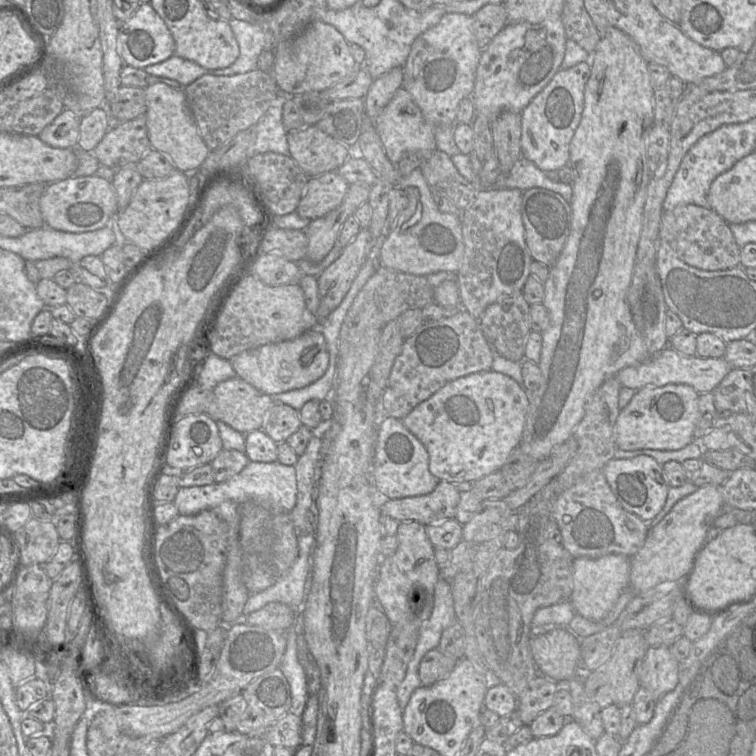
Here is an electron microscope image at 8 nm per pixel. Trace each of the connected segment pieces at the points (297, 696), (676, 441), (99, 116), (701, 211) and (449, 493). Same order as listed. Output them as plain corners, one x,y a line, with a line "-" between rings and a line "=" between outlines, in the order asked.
292,626
285,632
286,650
282,657
279,669
286,677
291,690
292,705
289,712
299,716
308,700
307,678
303,667
298,661
296,634
=
686,384
647,386
636,391
617,417
614,426
616,447
625,451
639,449
675,451
684,448
694,441
694,431
699,419
699,395
=
98,107
81,117
77,148
93,152
105,133
110,129
110,120
105,109
=
687,204
663,211
659,240
666,241
684,263
700,270
716,271
740,266
740,248
728,223
710,208
=
439,481
435,489
427,494
401,499
390,499
379,510
381,515
388,516
399,523
418,522
424,526
437,524
443,520
454,519
460,500
460,490
455,484

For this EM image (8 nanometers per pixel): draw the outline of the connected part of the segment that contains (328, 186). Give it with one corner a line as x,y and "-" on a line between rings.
337,171
309,177
296,208
297,214
310,220
325,216
340,205
348,186

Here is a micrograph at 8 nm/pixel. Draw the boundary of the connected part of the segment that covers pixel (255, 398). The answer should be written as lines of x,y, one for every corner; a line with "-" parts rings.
236,376
214,387
206,413
212,419
221,420
236,431
247,434
262,429
266,414
274,404
270,395

